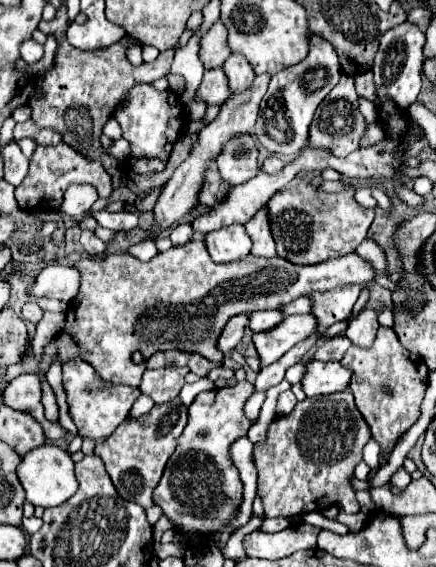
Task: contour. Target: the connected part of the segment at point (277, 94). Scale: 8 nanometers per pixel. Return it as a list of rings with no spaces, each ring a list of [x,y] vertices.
[[[308,32],[308,46],[308,56],[302,62],[284,68],[282,72],[272,76],[270,88],[260,104],[254,132],[260,144],[272,154],[290,156],[306,146],[308,126],[314,116],[314,108],[318,108],[324,96],[338,84],[340,76],[344,74],[340,66],[340,56],[328,40],[324,40],[320,34]]]

